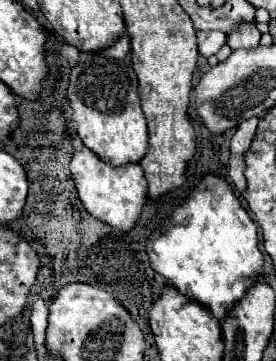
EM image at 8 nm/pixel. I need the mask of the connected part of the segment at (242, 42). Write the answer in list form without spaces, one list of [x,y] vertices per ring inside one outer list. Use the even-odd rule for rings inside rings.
[[[243,24],[241,28],[237,28],[235,32],[229,34],[229,40],[227,44],[231,48],[255,48],[259,46],[259,30],[255,28],[255,24]]]

